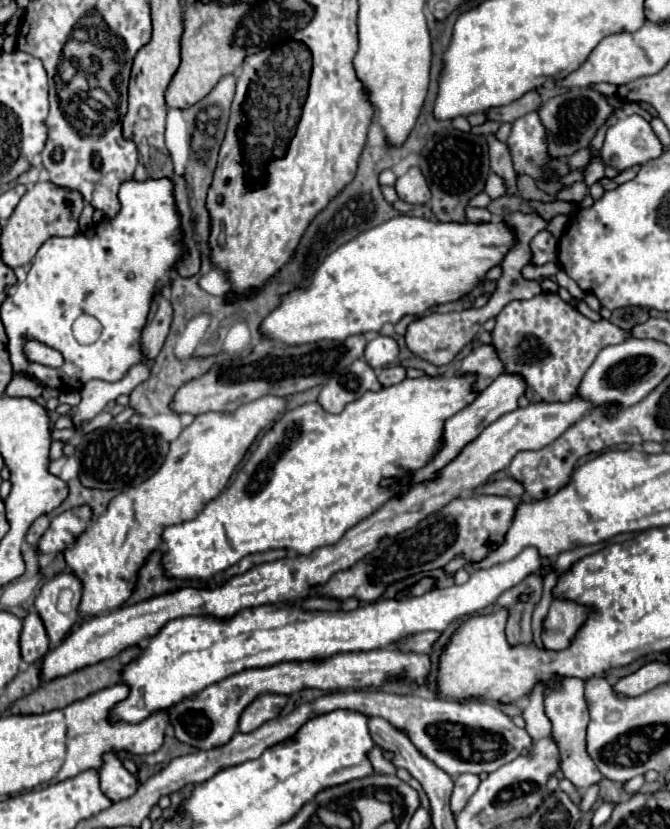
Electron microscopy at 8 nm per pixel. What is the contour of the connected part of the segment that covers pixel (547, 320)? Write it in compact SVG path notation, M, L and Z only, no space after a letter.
M540 294L530 300L514 300L496 316L492 344L506 372L524 372L530 402L568 402L600 350L632 338L630 330L616 328L610 320L592 322L558 294Z

